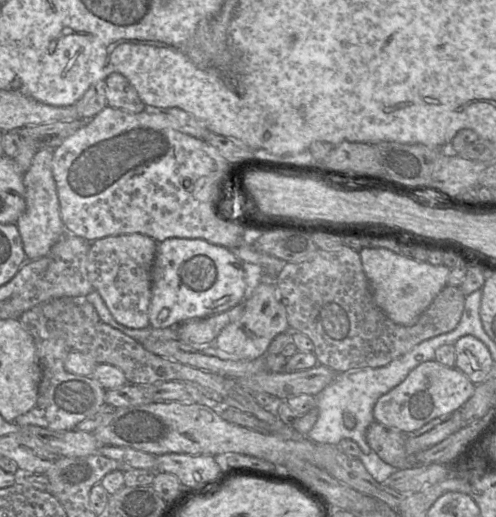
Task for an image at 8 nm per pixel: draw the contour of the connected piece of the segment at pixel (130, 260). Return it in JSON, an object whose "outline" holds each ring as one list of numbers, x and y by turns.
{"outline":[[139,233,109,236,91,242,87,259,89,281,114,319,128,328,144,329,150,325,151,270,157,244,152,238]]}

